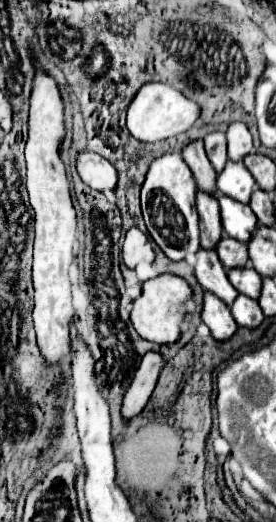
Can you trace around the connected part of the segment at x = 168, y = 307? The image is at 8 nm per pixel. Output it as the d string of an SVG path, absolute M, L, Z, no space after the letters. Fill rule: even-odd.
M159 275L155 279L145 281L143 293L133 303L133 311L131 311L131 321L135 331L151 343L159 343L159 345L175 343L181 337L181 321L187 315L185 301L189 301L191 297L193 297L193 289L189 289L189 283L179 275Z

